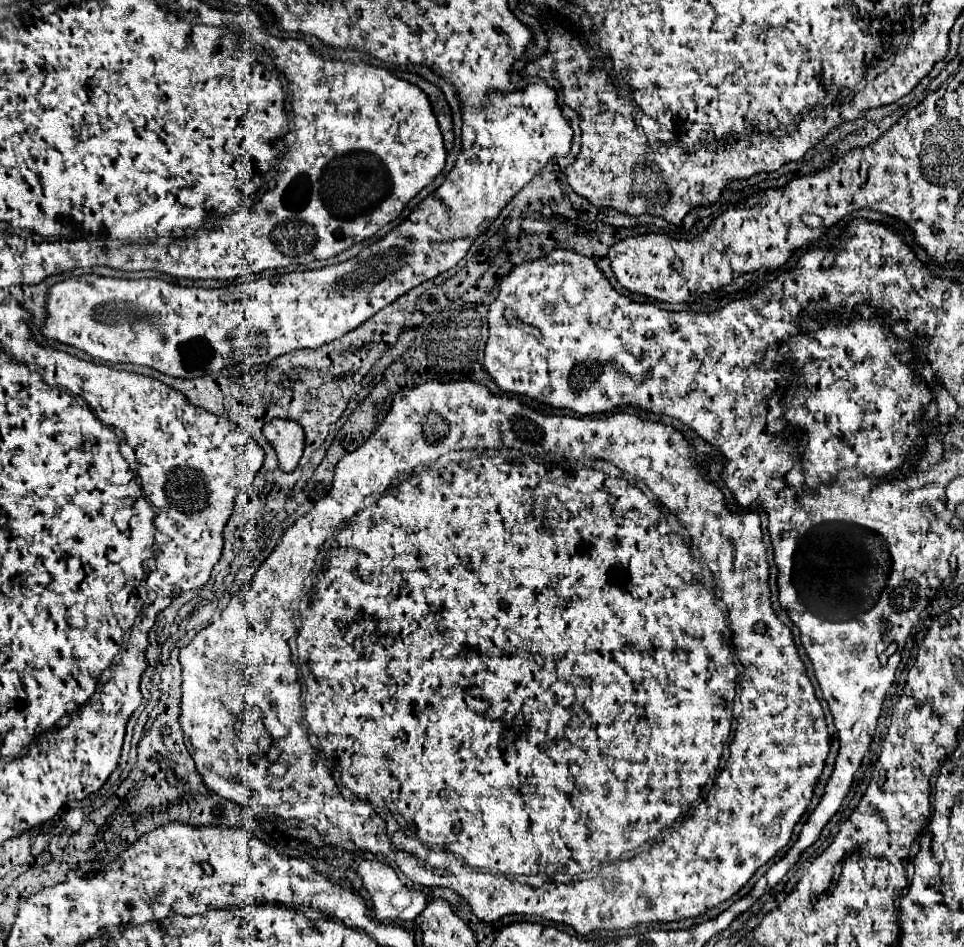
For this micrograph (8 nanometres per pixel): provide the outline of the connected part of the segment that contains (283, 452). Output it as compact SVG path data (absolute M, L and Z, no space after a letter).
M276 419L266 423L262 431L276 449L282 471L290 473L298 465L304 451L304 429L296 421Z

